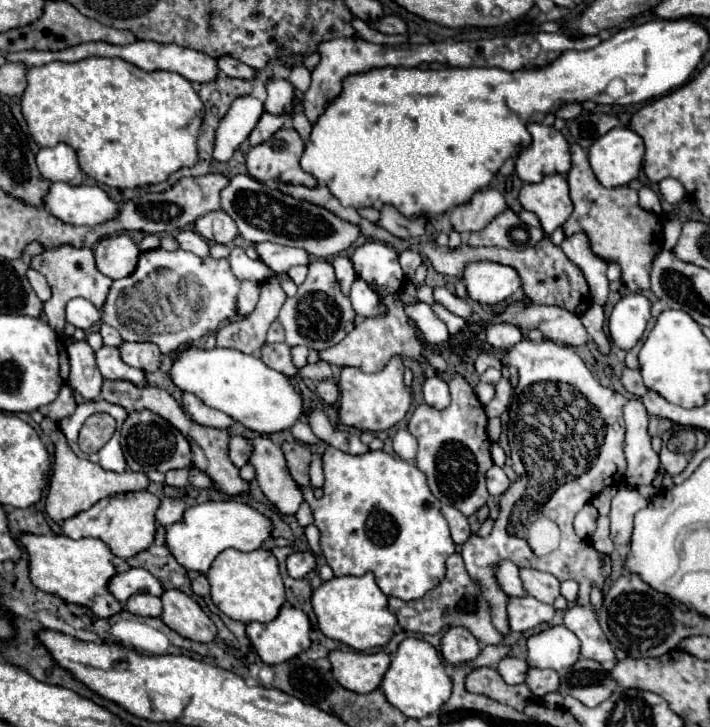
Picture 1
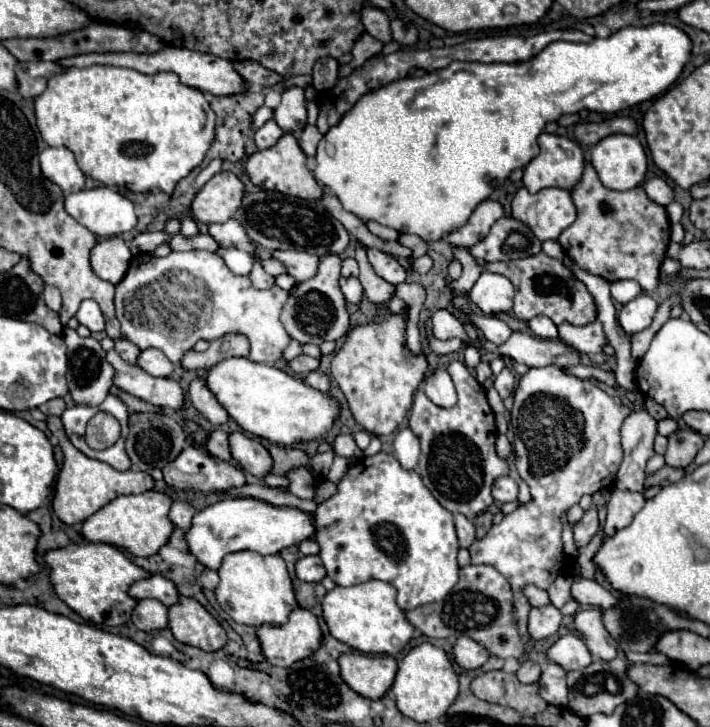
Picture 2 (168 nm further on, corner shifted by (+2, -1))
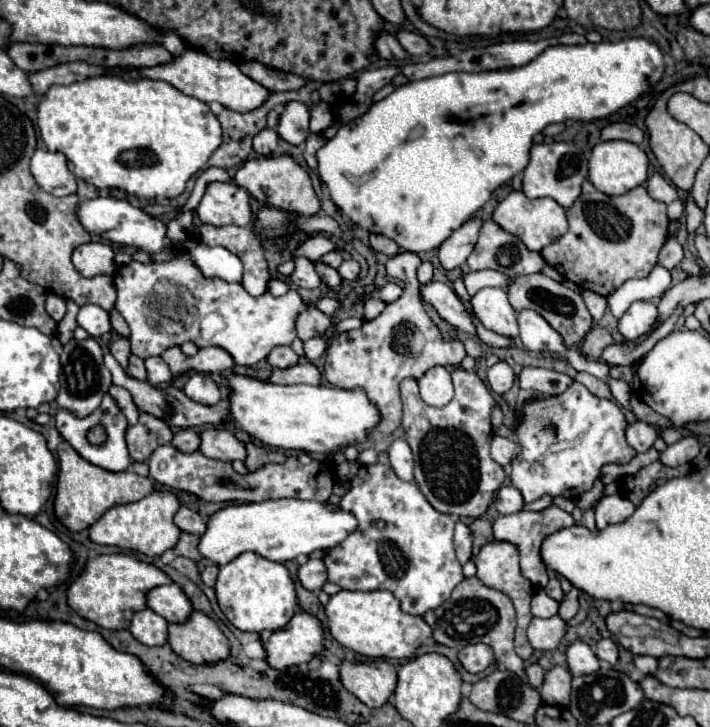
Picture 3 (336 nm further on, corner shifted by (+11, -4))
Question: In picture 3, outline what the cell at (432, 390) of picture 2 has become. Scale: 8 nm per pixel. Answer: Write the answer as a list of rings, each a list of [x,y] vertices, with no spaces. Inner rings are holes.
[[[444,366],[430,368],[418,380],[418,386],[420,386],[420,396],[428,406],[436,406],[436,408],[446,406],[454,396],[450,372]]]

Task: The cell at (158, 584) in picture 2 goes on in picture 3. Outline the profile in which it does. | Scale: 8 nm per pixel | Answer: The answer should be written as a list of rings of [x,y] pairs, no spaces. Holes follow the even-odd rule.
[[[174,582],[148,590],[146,604],[148,608],[164,616],[168,622],[184,622],[192,612],[190,600],[184,596],[180,586]]]

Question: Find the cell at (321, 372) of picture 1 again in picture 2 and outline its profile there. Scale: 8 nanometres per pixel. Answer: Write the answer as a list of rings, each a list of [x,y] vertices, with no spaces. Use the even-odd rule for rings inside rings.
[[[301,353],[301,355],[297,355],[295,359],[289,361],[289,367],[291,367],[295,373],[305,375],[305,373],[311,373],[311,371],[319,369],[319,359],[313,359],[313,357]]]

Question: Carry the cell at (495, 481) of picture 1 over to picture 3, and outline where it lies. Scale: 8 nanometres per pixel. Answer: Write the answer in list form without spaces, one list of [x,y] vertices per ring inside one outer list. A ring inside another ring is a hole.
[[[502,486],[496,494],[496,508],[500,514],[514,514],[522,510],[524,500],[522,494],[514,486]]]

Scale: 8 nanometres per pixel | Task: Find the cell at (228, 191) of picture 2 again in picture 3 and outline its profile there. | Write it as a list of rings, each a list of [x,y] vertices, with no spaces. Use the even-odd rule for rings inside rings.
[[[210,182],[196,214],[204,224],[212,226],[248,226],[252,220],[248,192],[234,182]]]

